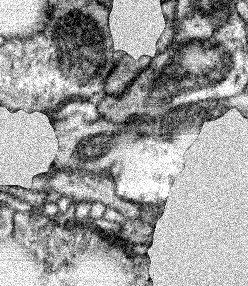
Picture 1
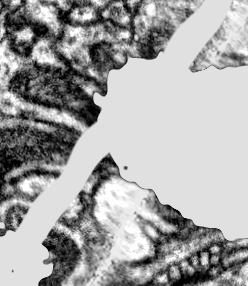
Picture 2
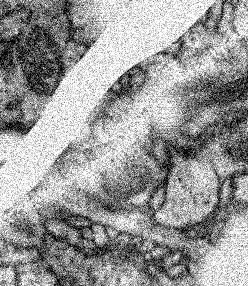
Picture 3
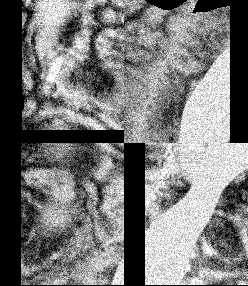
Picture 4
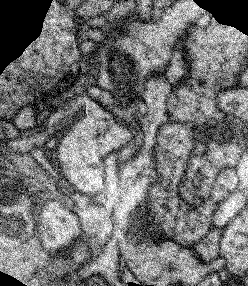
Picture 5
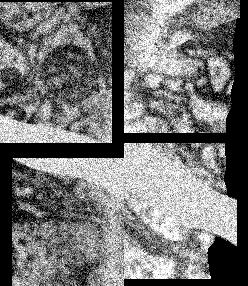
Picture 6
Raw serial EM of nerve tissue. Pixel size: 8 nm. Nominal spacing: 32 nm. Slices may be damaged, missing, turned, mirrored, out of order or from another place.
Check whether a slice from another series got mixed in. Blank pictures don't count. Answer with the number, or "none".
6

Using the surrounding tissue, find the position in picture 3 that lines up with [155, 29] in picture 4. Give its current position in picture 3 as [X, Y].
[68, 4]

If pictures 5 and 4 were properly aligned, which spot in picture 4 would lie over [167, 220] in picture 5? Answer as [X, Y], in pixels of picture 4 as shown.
[103, 63]

